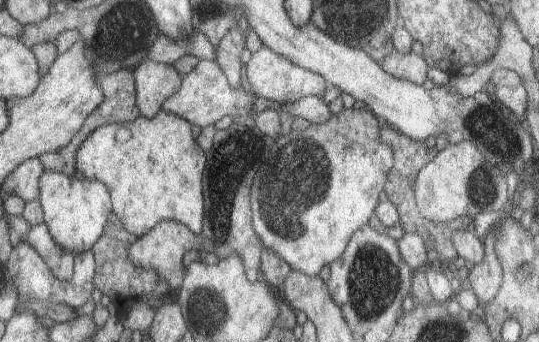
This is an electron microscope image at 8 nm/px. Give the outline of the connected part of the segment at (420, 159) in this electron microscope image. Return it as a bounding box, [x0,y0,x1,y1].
[382,127,474,257]

